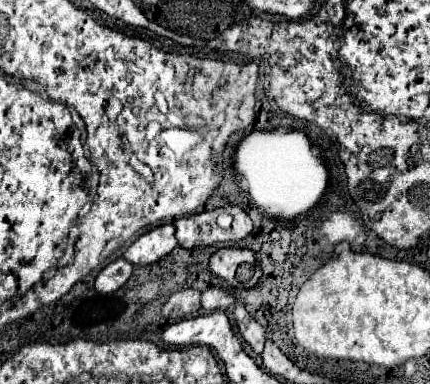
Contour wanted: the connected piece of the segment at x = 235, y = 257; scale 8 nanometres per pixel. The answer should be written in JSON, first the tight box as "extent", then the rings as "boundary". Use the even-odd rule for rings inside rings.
{"extent":[210,248,256,286],"boundary":[[[220,248],[212,254],[210,258],[210,270],[230,282],[232,286],[242,286],[236,282],[236,268],[240,264],[256,264],[254,252],[252,250],[242,250],[242,248]]]}

